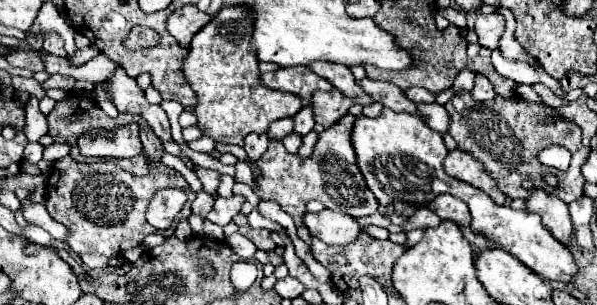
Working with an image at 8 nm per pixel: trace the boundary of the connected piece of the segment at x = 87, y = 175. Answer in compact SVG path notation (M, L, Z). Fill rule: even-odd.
M64 156L62 160L54 162L54 170L48 176L48 184L46 184L46 210L52 216L52 220L64 224L68 228L68 236L64 238L64 244L76 252L80 256L80 260L84 262L86 268L90 270L104 270L108 266L108 258L110 256L118 256L128 248L140 246L142 238L156 232L144 218L146 208L152 200L152 196L156 194L156 190L164 188L164 186L178 186L184 192L188 192L188 202L182 210L182 218L190 216L190 204L196 198L196 194L188 188L188 184L182 180L182 174L176 170L154 170L152 164L152 174L150 176L132 176L128 172L124 172L114 160L100 160L100 162L92 162L92 164L80 164L76 160L72 160L70 156Z

